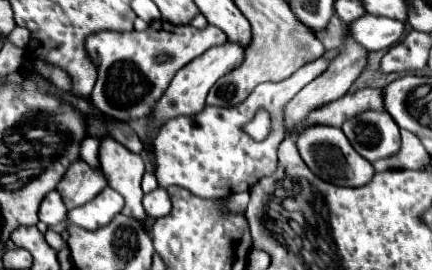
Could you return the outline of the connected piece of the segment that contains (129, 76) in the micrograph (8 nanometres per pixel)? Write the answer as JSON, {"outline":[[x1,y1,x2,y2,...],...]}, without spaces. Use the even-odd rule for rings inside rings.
{"outline":[[153,21,147,31,99,31,85,39,87,55,97,67,97,83,91,93,93,105,107,117,117,121,141,119,151,113,155,101,163,95,175,73,191,63,195,57,203,55,207,49,223,45,227,35,207,25,205,29,195,29,191,25,173,25,167,21],[165,55,165,61,159,57]]}

